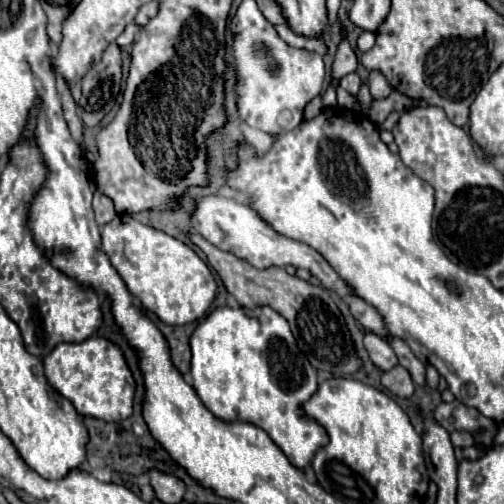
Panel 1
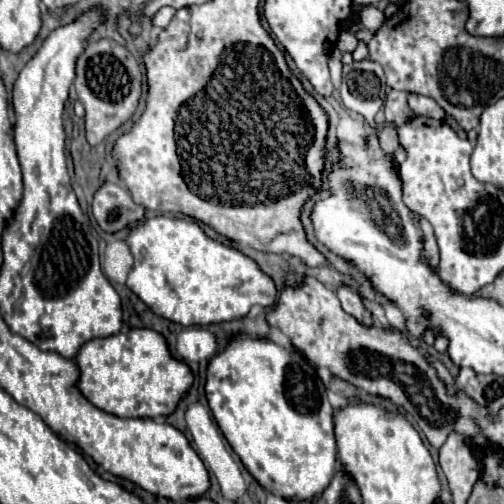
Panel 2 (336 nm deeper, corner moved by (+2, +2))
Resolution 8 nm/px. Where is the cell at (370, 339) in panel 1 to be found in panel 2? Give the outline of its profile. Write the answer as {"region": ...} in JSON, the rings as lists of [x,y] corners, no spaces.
{"region":[[[342,284],[342,286],[336,288],[336,294],[338,294],[340,302],[342,302],[342,308],[344,308],[348,314],[352,314],[352,316],[354,316],[358,322],[362,322],[362,324],[368,324],[368,326],[372,324],[372,314],[366,310],[366,306],[364,306],[364,302],[362,302],[362,296],[360,296],[354,288]]]}

